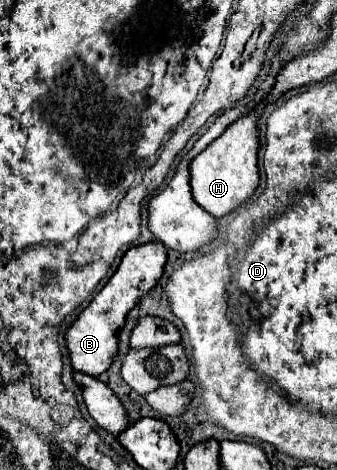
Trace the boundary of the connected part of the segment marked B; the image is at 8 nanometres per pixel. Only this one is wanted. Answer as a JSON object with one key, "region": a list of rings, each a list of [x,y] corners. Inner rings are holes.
{"region":[[[149,242],[141,246],[133,246],[125,252],[117,272],[109,278],[103,290],[91,300],[91,304],[77,316],[77,320],[65,332],[65,344],[71,356],[73,370],[99,376],[103,374],[117,354],[117,332],[123,328],[127,312],[157,284],[163,274],[163,266],[167,262],[167,250],[161,242]]]}

